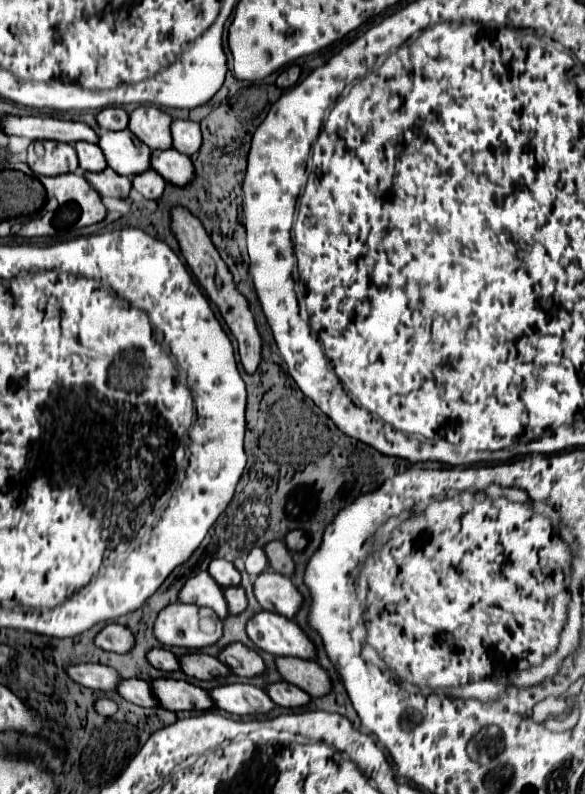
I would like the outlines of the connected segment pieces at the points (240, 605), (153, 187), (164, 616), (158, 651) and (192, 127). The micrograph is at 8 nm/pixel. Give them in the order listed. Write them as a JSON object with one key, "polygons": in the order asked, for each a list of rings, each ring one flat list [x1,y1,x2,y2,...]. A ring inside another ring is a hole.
{"polygons":[[[243,586,227,588,225,590,225,598,227,598,227,604,229,604,229,612,231,614,241,614,247,608,247,596,245,596]],[[153,170,143,172,141,176,133,178,133,188,137,192,141,192,147,200,159,200,165,188,165,182,161,180,161,176,157,176]],[[177,602,161,610,155,622,155,636,165,646,201,650,215,644,223,636,223,622,209,608,203,610,195,604],[203,622,211,624,211,632,203,630]],[[155,648,147,654,149,662,159,668,159,670,165,670,165,672,177,672,181,670,179,666,179,658,171,652,171,650,165,650,165,648]],[[175,120,173,122,173,148,181,154,195,154,201,148,201,128,191,120]]]}

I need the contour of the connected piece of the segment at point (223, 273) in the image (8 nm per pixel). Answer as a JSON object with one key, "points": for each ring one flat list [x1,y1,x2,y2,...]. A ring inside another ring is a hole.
{"points":[[173,208,171,212,171,228,173,228,173,234,177,236,179,240,179,246,181,246,181,254,185,256,187,260,187,266,191,268,191,272,195,274,195,278,199,280,199,284,205,288,205,292,209,294,209,298,217,304,225,324,229,326,231,334,237,338,239,342,239,358,241,358,241,364,245,368,247,374,253,374,261,362,261,346,263,346,263,340,259,336,259,330,257,330,257,324,255,324,255,318,251,314,251,308,249,308,249,302,243,294,237,292,235,288,235,282,233,282,233,276,227,268,227,264,221,260,217,248,213,246,211,238,207,236,205,228,201,226,199,218,193,216,189,210,185,208]]}

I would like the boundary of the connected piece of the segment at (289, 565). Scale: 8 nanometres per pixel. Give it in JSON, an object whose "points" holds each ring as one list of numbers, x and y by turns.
{"points":[[279,540,269,542,265,546,265,554,269,558,271,570,275,570,275,572,279,572,283,576,293,576,295,574,295,562,293,562,285,542,279,542]]}

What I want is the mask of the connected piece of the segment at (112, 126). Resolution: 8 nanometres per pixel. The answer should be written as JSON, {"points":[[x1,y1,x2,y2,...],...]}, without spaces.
{"points":[[111,106,97,114,97,122,105,130,125,130,129,124,129,114,123,108]]}

